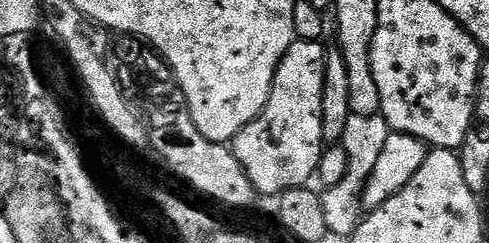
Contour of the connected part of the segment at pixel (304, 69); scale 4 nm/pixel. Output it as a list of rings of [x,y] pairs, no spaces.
[[[295,39],[292,46],[288,46],[288,50],[284,54],[284,58],[279,62],[278,69],[274,72],[274,85],[270,91],[270,97],[266,103],[266,109],[260,113],[252,122],[248,122],[248,126],[244,126],[238,135],[234,137],[232,141],[232,147],[234,150],[234,157],[242,163],[243,170],[248,174],[248,178],[254,183],[255,193],[261,194],[262,192],[270,198],[277,197],[279,192],[287,192],[293,188],[301,188],[311,183],[310,179],[315,179],[318,163],[324,159],[324,141],[322,138],[322,99],[324,98],[324,74],[326,73],[326,54],[328,51],[325,43],[316,40],[300,40]]]

